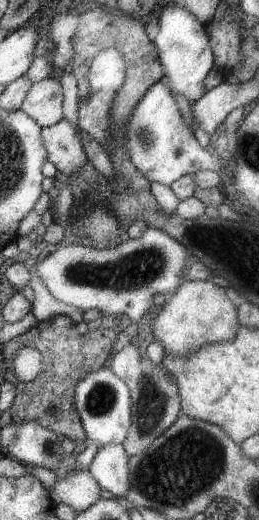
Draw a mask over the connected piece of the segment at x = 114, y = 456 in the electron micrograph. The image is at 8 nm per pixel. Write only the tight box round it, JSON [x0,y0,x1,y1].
[88,443,131,498]

